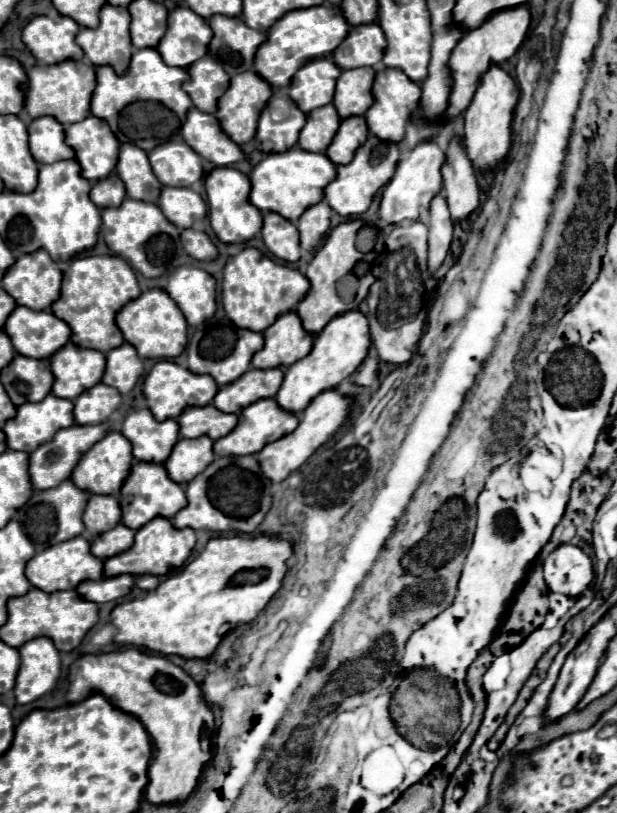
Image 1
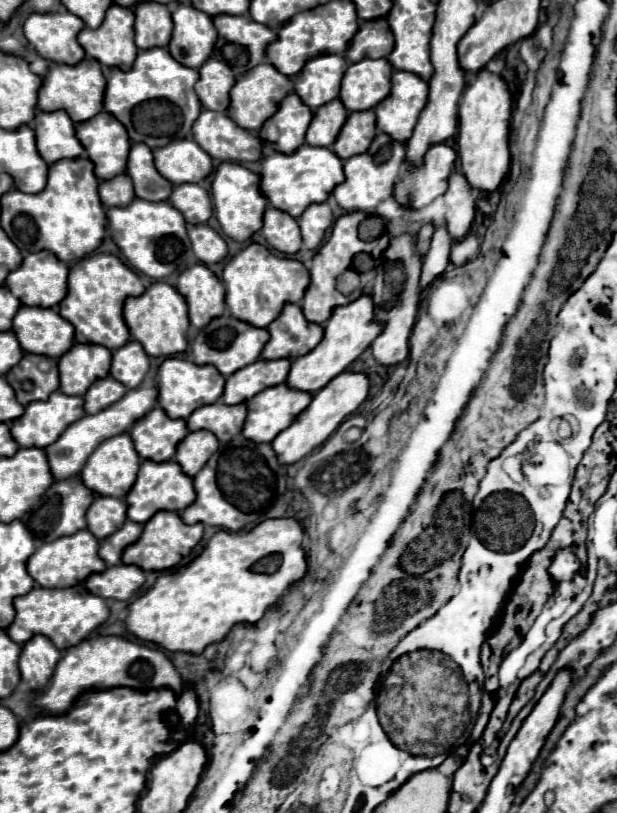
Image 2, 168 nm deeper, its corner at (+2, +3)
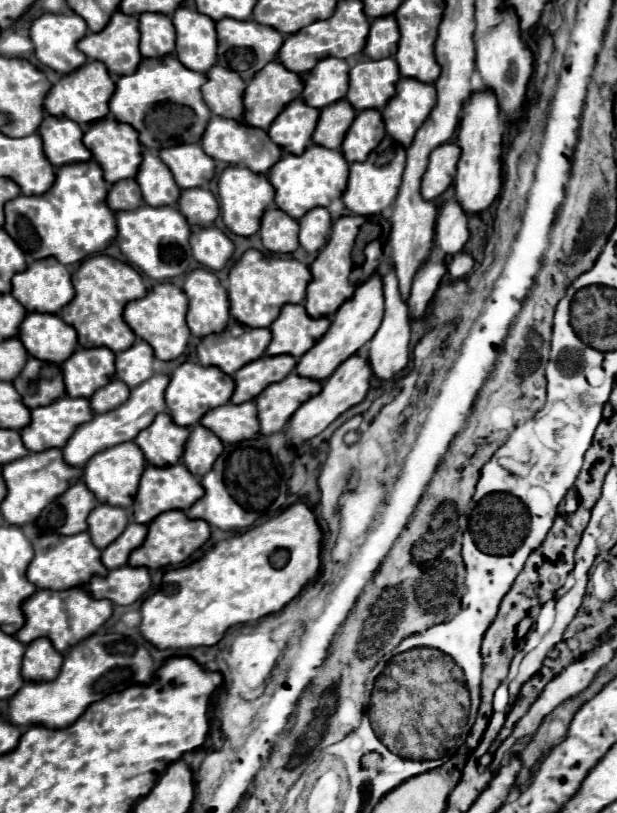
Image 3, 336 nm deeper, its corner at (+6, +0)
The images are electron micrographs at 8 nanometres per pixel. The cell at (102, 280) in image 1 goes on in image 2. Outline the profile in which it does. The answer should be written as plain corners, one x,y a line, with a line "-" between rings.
92,253
80,259
70,269
68,295
58,305
58,313
74,325
78,343
96,343
114,351
126,345
126,341
130,341
130,329
122,317
124,301
126,297
142,293
144,285
140,277
130,267
126,267
118,257
108,253

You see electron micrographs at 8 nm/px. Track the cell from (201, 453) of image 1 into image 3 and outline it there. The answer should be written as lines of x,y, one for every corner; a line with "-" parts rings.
198,424
184,446
182,462
190,470
190,474
202,478
212,468
220,452
222,452
222,442
218,440
218,436
214,436
214,432

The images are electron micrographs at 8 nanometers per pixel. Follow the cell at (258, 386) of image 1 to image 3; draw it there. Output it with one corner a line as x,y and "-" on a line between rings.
262,356
246,366
242,366
234,374
234,394
230,398
232,404
242,404
254,400
266,386
284,380
296,366
296,358
292,356

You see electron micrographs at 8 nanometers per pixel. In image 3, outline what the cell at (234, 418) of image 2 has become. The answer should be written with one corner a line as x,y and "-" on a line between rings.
228,402
224,406
208,410
200,418
200,424
212,430
226,444
236,444
238,440
250,440
250,436
258,436
258,416
254,402

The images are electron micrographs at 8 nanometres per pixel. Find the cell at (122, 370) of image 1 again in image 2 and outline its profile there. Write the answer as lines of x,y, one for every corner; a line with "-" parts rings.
130,341
124,347
114,351
110,375
124,383
128,389
134,389
142,383
150,369
150,359
138,341

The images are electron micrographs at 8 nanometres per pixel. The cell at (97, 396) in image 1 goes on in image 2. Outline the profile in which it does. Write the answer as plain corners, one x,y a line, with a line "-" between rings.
106,377
102,381
96,381
88,393
84,395
86,401
86,413
98,413
104,407
116,403
124,395
126,387
120,381
114,381
114,377

